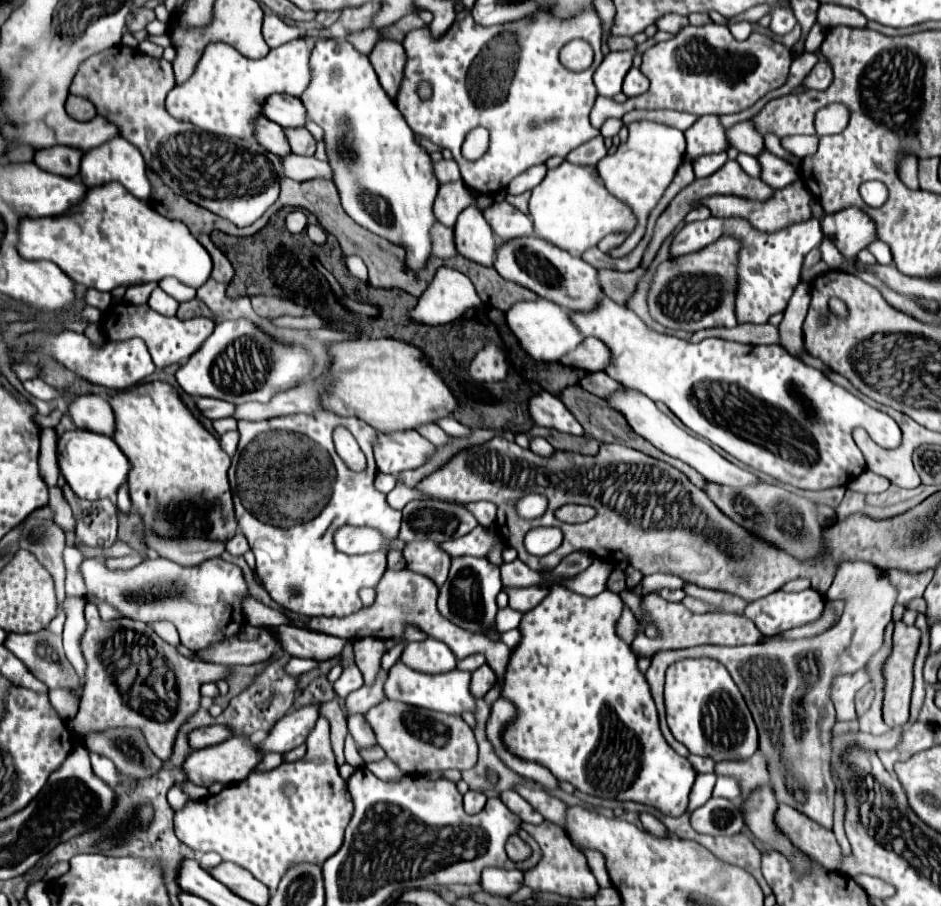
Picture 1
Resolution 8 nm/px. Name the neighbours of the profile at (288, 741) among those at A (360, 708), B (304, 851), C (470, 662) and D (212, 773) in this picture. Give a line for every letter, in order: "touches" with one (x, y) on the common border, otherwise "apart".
A: apart
B: touches (311, 728)
C: apart
D: touches (259, 747)

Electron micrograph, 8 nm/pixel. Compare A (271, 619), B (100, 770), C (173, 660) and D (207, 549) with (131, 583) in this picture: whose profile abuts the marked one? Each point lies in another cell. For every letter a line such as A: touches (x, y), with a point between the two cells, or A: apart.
A: touches (244, 609)
B: apart
C: touches (136, 620)
D: touches (187, 565)

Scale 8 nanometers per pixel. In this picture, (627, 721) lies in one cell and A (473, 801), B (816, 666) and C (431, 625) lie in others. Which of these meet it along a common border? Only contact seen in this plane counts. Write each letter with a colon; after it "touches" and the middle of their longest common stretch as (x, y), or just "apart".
A: apart
B: touches (648, 686)
C: touches (507, 666)

